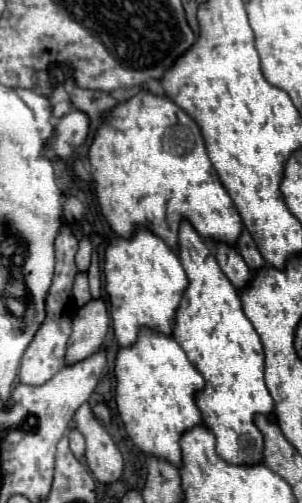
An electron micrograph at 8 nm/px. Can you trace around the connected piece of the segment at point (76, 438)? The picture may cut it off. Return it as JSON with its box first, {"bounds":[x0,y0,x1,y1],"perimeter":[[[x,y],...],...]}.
{"bounds":[68,428,86,460],"perimeter":[[[76,428],[70,430],[68,438],[70,438],[70,450],[72,450],[72,454],[74,454],[78,460],[82,460],[82,458],[84,458],[84,444],[86,444],[86,440],[82,438],[82,434],[80,434]]]}

